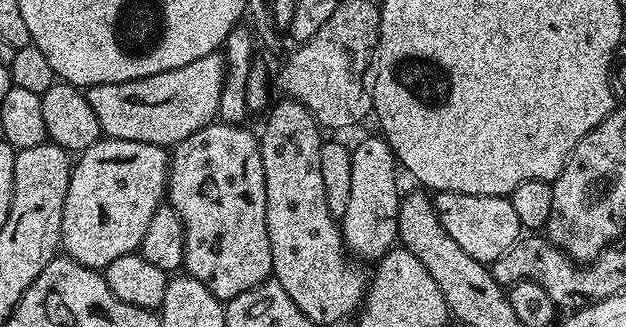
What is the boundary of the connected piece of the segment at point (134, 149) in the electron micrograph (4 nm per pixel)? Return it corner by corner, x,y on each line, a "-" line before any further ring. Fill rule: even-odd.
106,137
83,149
64,199
61,248
65,256
89,269
105,271
112,259
135,252
166,197
169,171
170,158
160,145

